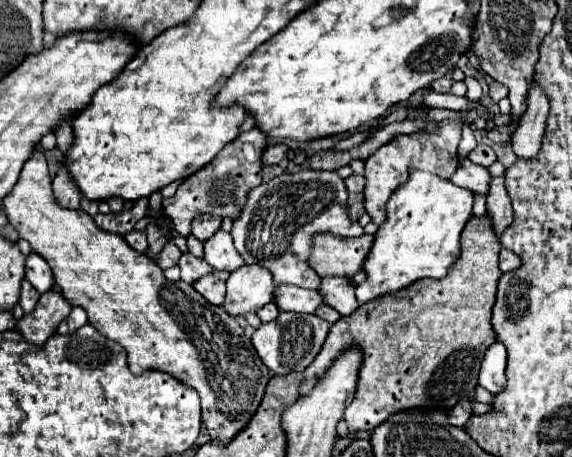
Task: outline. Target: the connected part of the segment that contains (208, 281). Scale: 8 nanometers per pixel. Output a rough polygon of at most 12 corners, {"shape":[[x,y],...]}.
{"shape":[[212,274],[192,284],[210,304],[224,302],[226,286]]}

